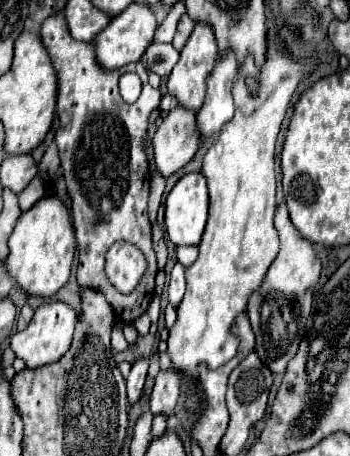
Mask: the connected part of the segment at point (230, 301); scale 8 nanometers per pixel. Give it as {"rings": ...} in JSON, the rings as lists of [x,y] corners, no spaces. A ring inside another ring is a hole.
{"rings":[[[267,34],[267,56],[261,66],[255,64],[255,60],[249,56],[245,58],[243,66],[239,68],[237,82],[233,84],[233,104],[235,114],[225,126],[221,128],[217,140],[213,142],[213,148],[207,150],[203,158],[203,170],[201,174],[207,178],[209,184],[209,220],[203,234],[203,240],[199,244],[199,258],[187,268],[185,280],[187,290],[185,296],[177,308],[177,322],[169,330],[169,356],[173,360],[173,366],[179,372],[185,372],[191,380],[191,384],[197,384],[197,366],[207,364],[209,368],[219,368],[221,364],[229,362],[237,352],[237,340],[229,334],[229,328],[239,312],[247,310],[247,298],[253,290],[257,290],[263,282],[263,276],[269,268],[269,262],[277,256],[279,250],[279,234],[273,226],[273,214],[275,214],[275,142],[279,128],[283,124],[285,112],[289,108],[289,100],[293,92],[297,90],[299,82],[307,76],[311,76],[319,60],[305,56],[305,58],[293,58],[291,54],[285,54],[277,40]],[[253,78],[257,88],[249,90],[247,80]]]}

